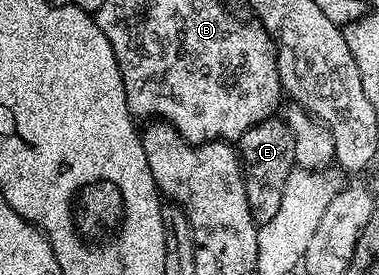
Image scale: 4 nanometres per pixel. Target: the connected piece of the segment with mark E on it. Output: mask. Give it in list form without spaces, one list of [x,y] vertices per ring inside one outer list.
[[[271,118],[252,126],[252,130],[237,140],[236,151],[242,162],[244,186],[254,223],[261,226],[272,222],[272,217],[280,210],[280,202],[284,202],[284,186],[288,186],[288,178],[296,168],[294,139],[285,119]]]

